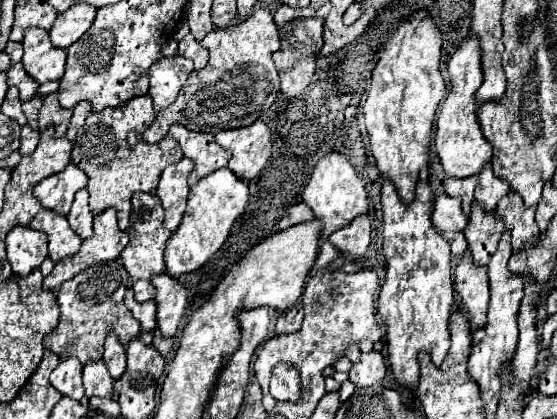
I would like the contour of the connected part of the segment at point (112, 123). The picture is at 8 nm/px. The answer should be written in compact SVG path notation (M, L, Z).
M137 96L135 100L129 100L123 108L117 110L107 110L107 122L99 122L99 112L91 114L87 118L87 124L79 130L79 136L75 138L75 148L73 148L73 164L79 166L87 176L89 184L87 190L91 194L89 206L93 214L105 212L107 208L117 210L117 220L119 228L127 230L129 228L129 214L131 214L131 196L139 190L143 192L153 192L159 184L159 176L165 170L165 166L175 164L183 158L183 152L179 144L167 136L159 144L147 144L139 140L139 144L131 150L127 146L127 132L135 130L139 136L153 124L155 120L155 110L151 96Z

